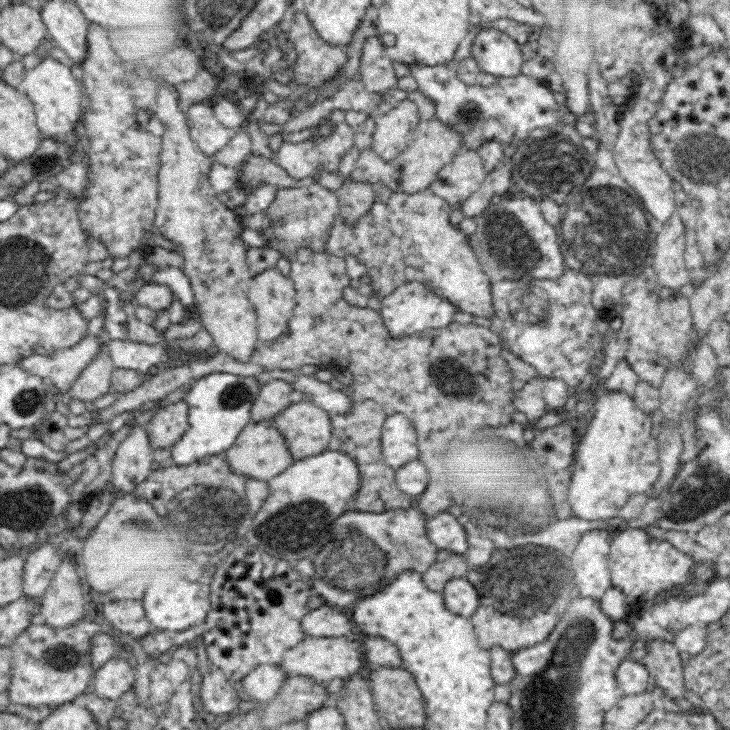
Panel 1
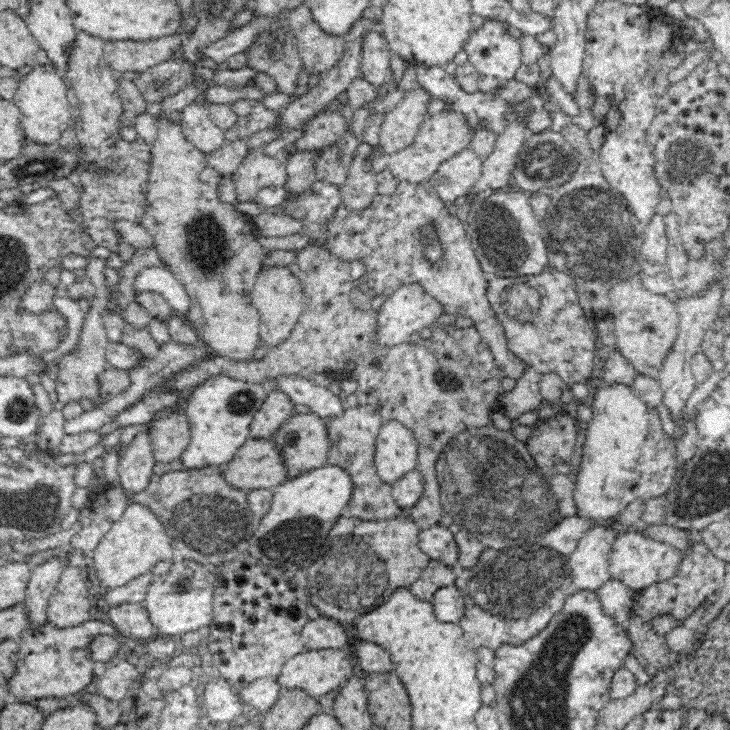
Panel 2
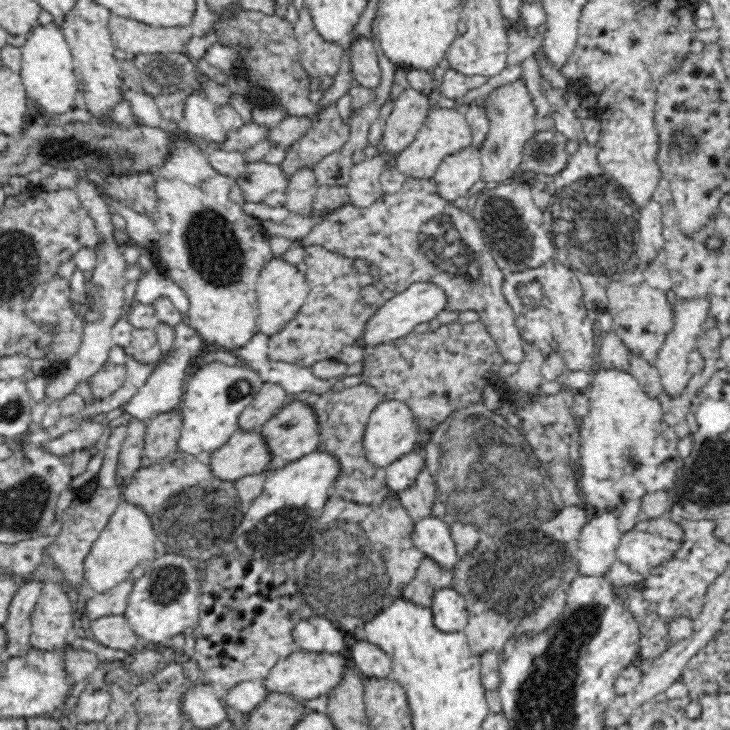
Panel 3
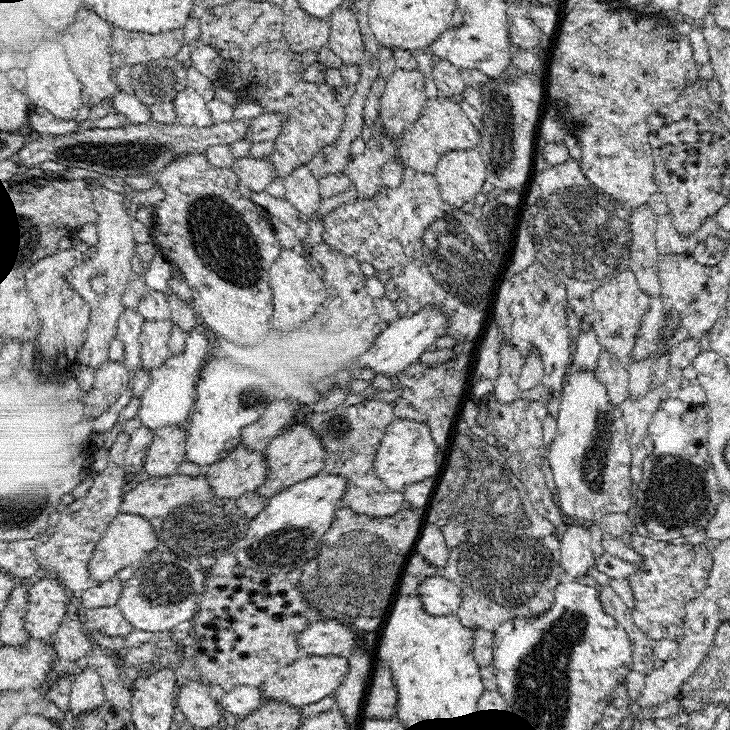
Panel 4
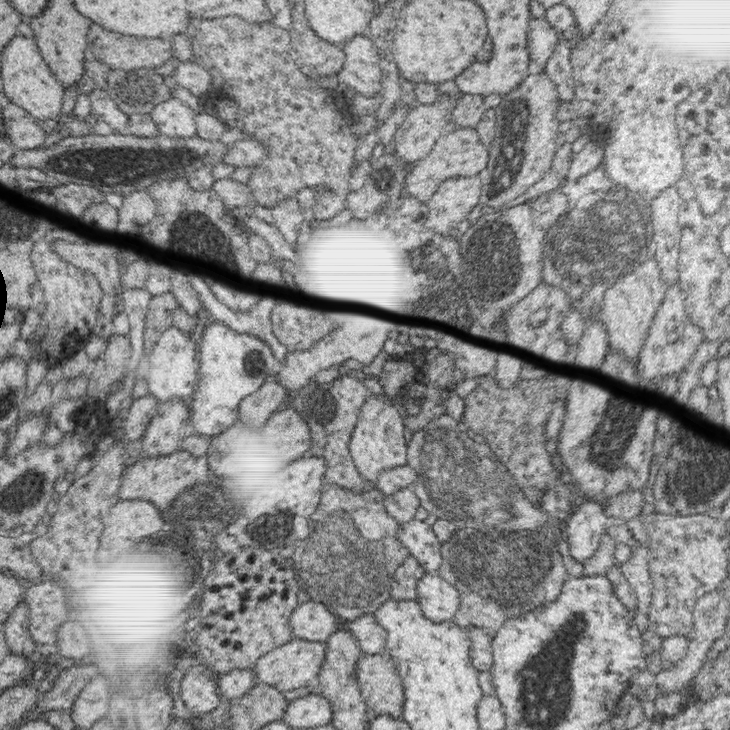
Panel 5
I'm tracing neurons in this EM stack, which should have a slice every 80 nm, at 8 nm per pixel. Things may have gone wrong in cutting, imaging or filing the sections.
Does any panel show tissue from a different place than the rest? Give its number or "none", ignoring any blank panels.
none

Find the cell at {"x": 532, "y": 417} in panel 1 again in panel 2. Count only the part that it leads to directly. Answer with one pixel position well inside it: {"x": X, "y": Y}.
{"x": 527, "y": 398}

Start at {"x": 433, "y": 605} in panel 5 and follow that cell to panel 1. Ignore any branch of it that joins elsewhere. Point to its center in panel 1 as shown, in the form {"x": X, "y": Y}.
{"x": 461, "y": 597}

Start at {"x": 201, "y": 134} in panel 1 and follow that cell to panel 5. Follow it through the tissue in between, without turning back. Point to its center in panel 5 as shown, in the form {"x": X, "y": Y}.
{"x": 175, "y": 119}

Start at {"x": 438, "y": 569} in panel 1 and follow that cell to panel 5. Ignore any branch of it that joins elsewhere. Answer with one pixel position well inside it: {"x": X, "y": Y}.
{"x": 405, "y": 582}

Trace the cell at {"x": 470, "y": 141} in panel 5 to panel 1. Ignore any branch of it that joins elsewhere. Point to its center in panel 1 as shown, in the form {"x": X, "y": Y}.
{"x": 435, "y": 145}

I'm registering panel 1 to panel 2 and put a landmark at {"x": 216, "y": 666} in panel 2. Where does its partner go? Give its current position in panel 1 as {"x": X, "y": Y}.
{"x": 207, "y": 660}

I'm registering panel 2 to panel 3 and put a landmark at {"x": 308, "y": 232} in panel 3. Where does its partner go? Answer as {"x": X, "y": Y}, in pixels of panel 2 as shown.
{"x": 302, "y": 228}

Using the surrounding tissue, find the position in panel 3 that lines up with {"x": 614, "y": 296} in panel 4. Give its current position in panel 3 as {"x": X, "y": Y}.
{"x": 625, "y": 291}

